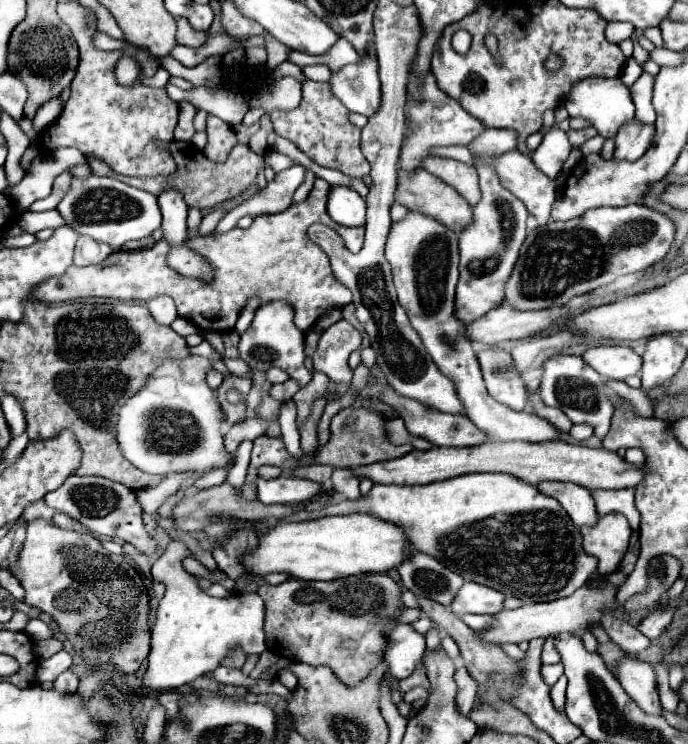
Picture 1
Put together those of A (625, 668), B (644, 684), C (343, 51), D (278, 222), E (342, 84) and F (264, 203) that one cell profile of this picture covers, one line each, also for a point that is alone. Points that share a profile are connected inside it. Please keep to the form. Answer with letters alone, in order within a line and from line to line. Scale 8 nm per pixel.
A B
C
D
E
F

